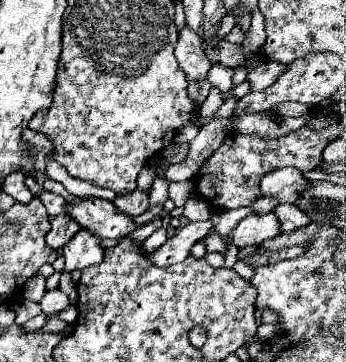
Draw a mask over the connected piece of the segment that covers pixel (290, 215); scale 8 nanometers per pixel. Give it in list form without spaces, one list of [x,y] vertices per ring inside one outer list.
[[[279,204],[275,208],[275,214],[281,216],[281,234],[289,230],[299,230],[299,226],[307,226],[307,222],[311,222],[311,218],[295,204]]]

